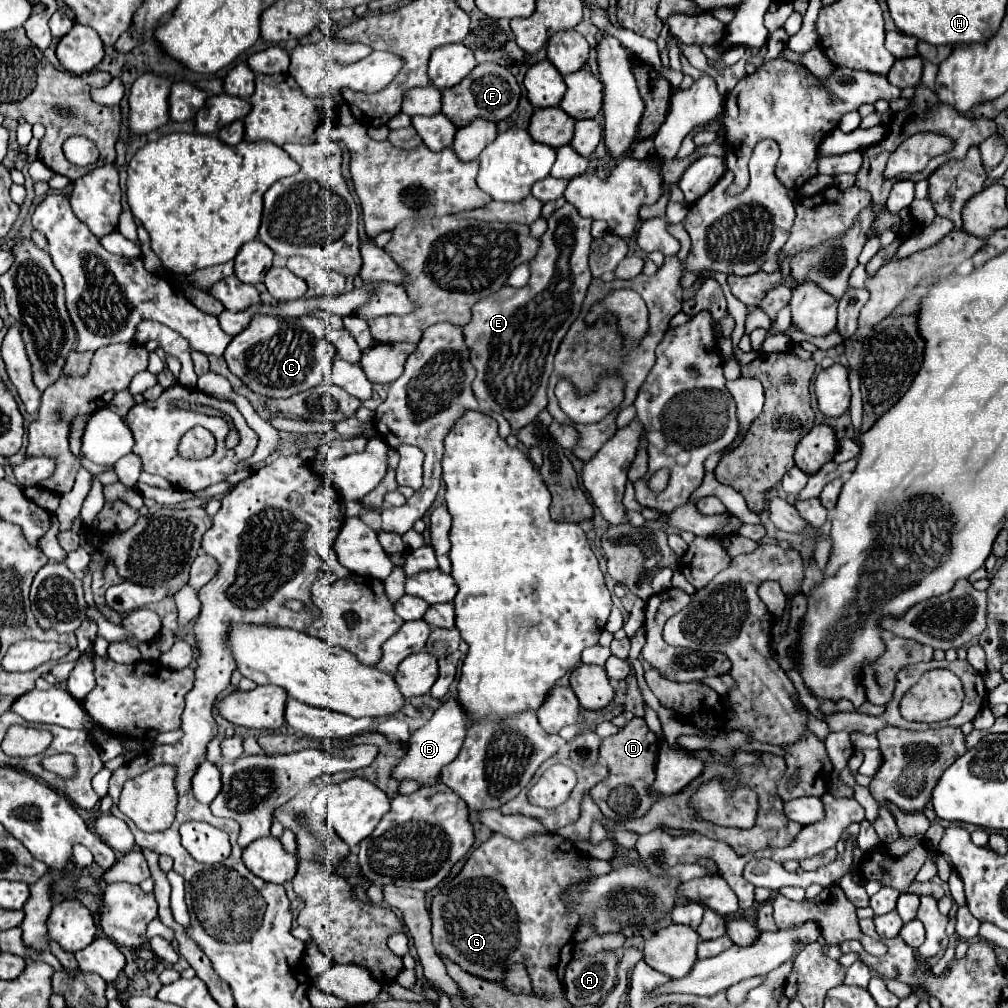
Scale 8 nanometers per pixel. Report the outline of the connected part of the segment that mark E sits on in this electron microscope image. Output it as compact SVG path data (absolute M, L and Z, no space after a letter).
M565 204L549 218L549 228L541 236L541 246L537 256L529 262L531 280L523 288L503 286L499 294L483 298L473 306L473 316L467 326L463 326L463 336L471 352L471 362L477 368L477 378L473 390L477 400L483 400L493 412L499 412L507 418L511 428L517 432L535 420L537 414L547 406L547 384L553 372L553 356L567 334L571 322L579 316L587 286L591 284L589 272L589 246L591 246L591 220L579 218L571 204Z

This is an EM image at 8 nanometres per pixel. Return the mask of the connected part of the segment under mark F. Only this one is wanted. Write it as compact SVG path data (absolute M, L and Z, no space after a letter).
M485 62L485 64L477 64L463 82L459 82L453 88L445 88L441 94L443 94L441 112L453 122L455 128L463 128L475 118L485 118L491 122L499 122L507 118L517 108L521 90L515 76L507 68L495 62Z

